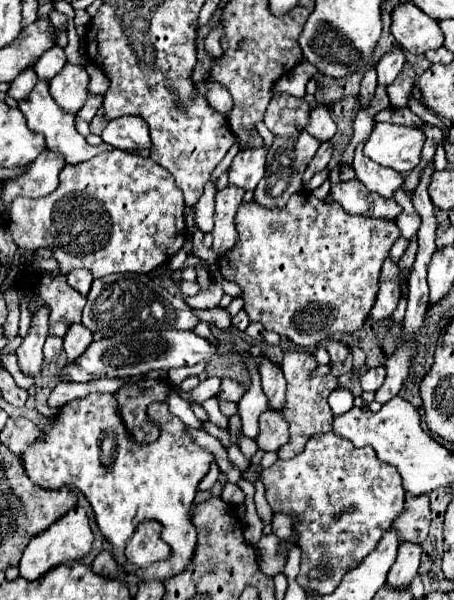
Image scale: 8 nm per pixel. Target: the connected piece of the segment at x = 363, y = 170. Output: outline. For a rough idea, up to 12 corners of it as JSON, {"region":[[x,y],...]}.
{"region":[[355,149],[357,181],[381,197],[403,185],[401,173],[381,167]]}

